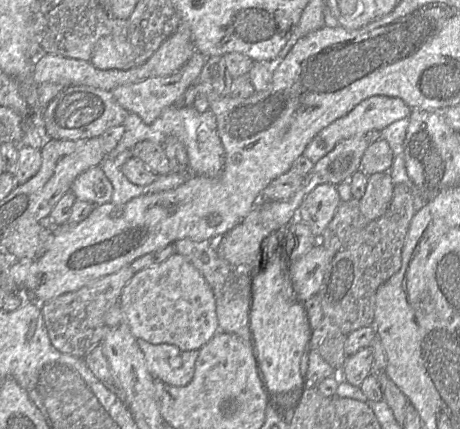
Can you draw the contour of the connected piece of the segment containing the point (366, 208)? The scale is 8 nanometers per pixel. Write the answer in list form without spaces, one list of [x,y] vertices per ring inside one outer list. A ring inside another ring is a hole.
[[[388,171],[368,175],[366,190],[359,199],[360,211],[367,219],[377,219],[386,212],[393,197],[394,186]]]

